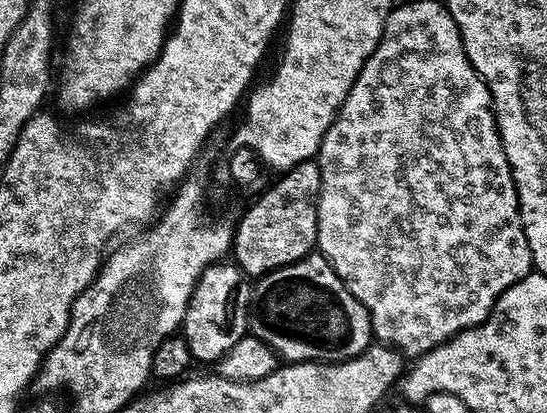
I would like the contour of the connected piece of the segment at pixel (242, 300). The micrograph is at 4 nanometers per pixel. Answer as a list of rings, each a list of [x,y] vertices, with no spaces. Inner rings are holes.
[[[233,263],[210,265],[203,271],[192,291],[192,299],[180,330],[195,362],[217,363],[223,355],[232,351],[232,347],[236,347],[236,343],[240,343],[242,337],[247,336],[251,288],[246,274]]]

